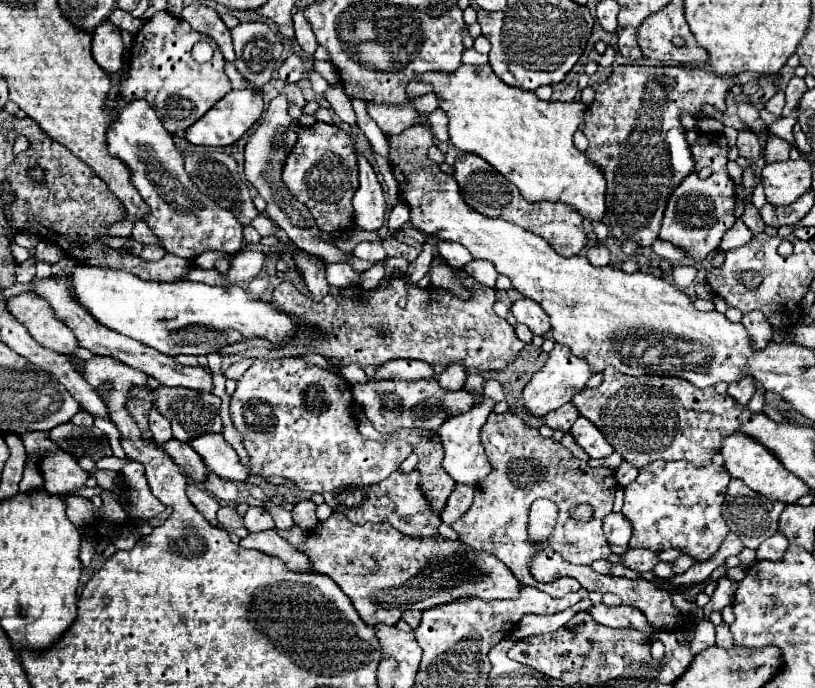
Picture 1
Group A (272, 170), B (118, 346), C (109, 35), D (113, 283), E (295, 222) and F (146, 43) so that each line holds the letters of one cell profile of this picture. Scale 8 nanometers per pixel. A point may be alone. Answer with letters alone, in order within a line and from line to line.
A E
B
C
D
F

